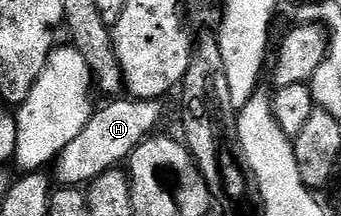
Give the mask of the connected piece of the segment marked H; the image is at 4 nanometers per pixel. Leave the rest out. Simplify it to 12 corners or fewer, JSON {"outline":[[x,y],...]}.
{"outline":[[113,99],[63,147],[56,184],[85,187],[154,136],[160,100]]}

